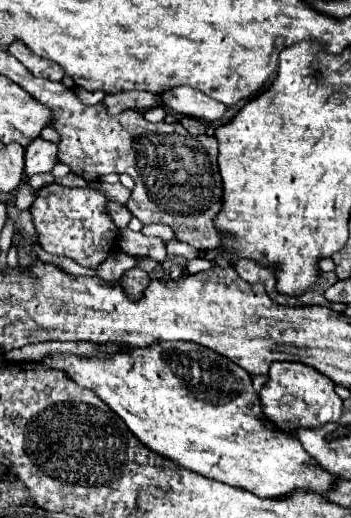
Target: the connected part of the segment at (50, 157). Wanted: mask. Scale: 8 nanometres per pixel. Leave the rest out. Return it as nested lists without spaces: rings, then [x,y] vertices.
[[[42,138],[32,140],[32,142],[28,144],[26,168],[24,168],[24,172],[26,172],[28,176],[52,172],[54,164],[58,162],[56,152],[58,152],[58,148],[56,148],[54,142],[48,142],[48,140],[42,140]]]

